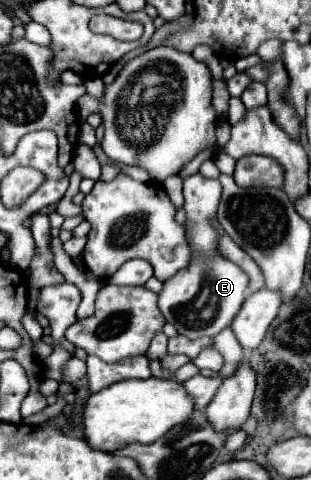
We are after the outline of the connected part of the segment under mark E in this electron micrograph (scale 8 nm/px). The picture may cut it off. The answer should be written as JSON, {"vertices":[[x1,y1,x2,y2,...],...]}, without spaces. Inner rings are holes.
{"vertices":[[200,172,196,176,184,178,184,210,186,210,186,238,192,248,190,266,178,276,164,282,164,290,160,292,160,310,182,336,196,340,196,338,214,338,222,332,238,314,246,294,248,294,248,276,232,262,224,260,216,252,218,234,210,226,210,218,214,218,220,202,220,182,214,178,204,178]]}

